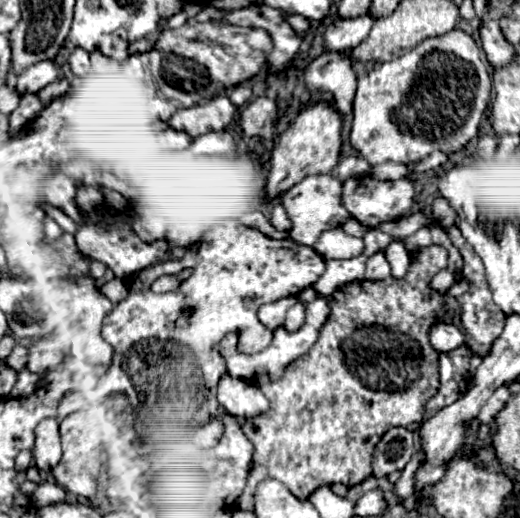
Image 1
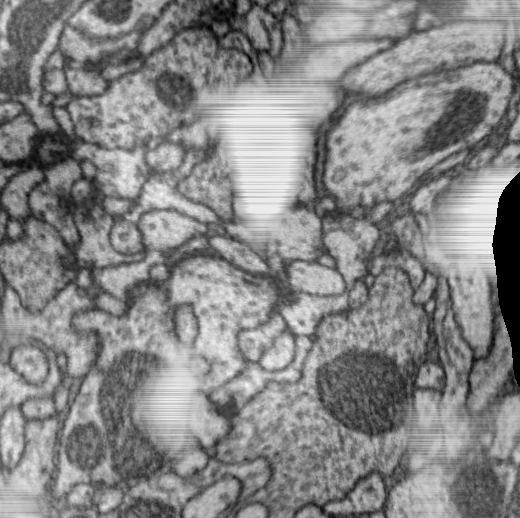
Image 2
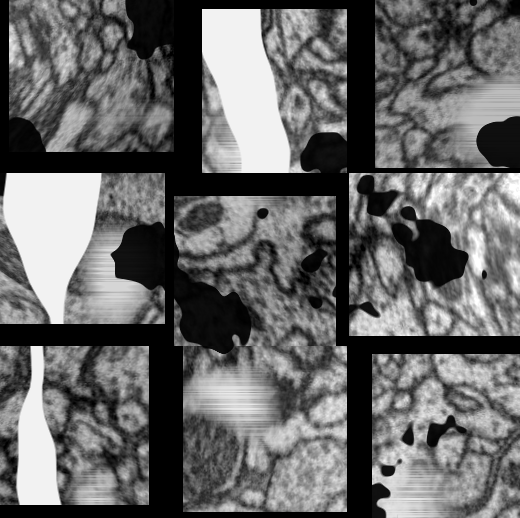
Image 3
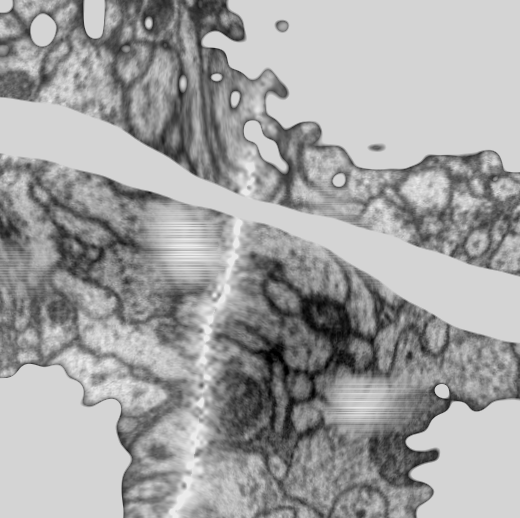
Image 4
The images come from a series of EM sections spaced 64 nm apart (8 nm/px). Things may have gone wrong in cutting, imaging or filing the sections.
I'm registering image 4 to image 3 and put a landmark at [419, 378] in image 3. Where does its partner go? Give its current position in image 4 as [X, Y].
[57, 350]

